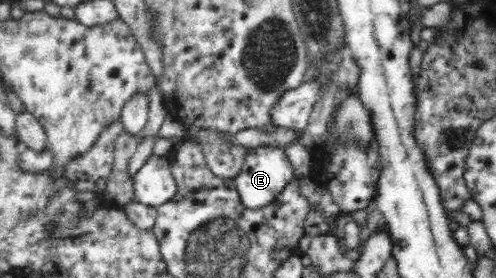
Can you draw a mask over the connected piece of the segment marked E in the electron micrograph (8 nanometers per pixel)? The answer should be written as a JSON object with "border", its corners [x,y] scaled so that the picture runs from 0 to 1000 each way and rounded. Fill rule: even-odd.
{"border":[[[516,525],[500,536],[484,619],[474,633],[476,676],[488,730],[500,748],[528,748],[552,719],[585,647],[593,647],[589,594],[579,572],[575,540],[560,525]]]}

